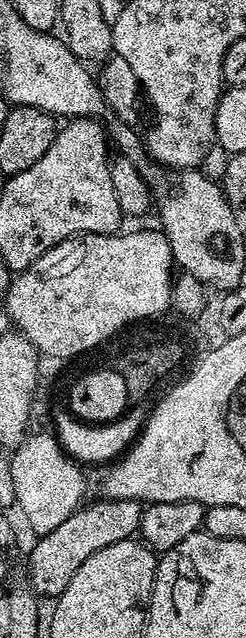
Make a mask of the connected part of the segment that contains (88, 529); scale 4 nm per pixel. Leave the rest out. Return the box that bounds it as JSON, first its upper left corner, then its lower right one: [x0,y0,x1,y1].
[28,498,142,598]

